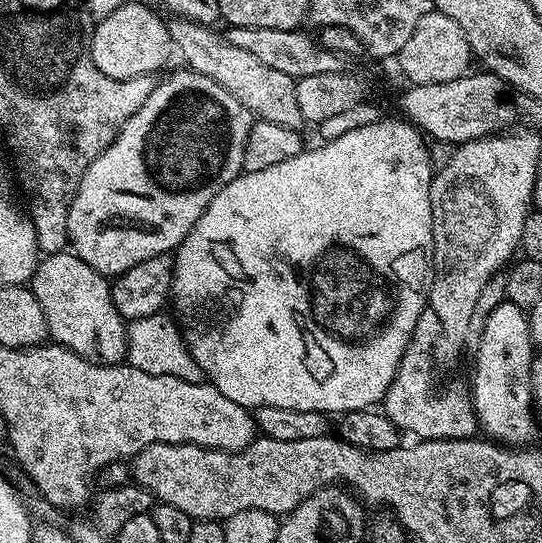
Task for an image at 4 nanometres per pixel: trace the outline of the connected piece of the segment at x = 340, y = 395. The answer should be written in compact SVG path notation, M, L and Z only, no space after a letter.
M379 119L373 121L356 131L348 131L348 135L340 135L340 139L332 139L331 141L319 144L319 149L307 148L300 155L296 155L284 163L275 163L273 167L267 167L264 171L239 173L236 179L232 179L232 183L228 183L218 192L216 199L212 199L212 203L208 203L204 215L200 215L200 219L196 219L192 231L188 231L188 235L183 239L182 244L178 246L174 253L173 316L177 320L178 328L182 331L182 337L186 341L186 346L192 355L192 359L196 359L196 363L200 363L207 382L214 385L224 395L228 395L228 399L232 399L232 403L240 403L251 411L258 410L261 406L264 406L294 408L296 411L316 411L327 415L341 415L351 413L353 409L365 409L377 406L381 402L383 395L388 391L388 387L396 375L396 367L400 367L400 359L412 339L412 331L416 327L416 319L420 319L420 315L428 307L430 288L434 282L434 240L432 239L430 182L434 180L436 170L430 164L428 141L422 130L405 119L397 120L385 121L385 119Z

